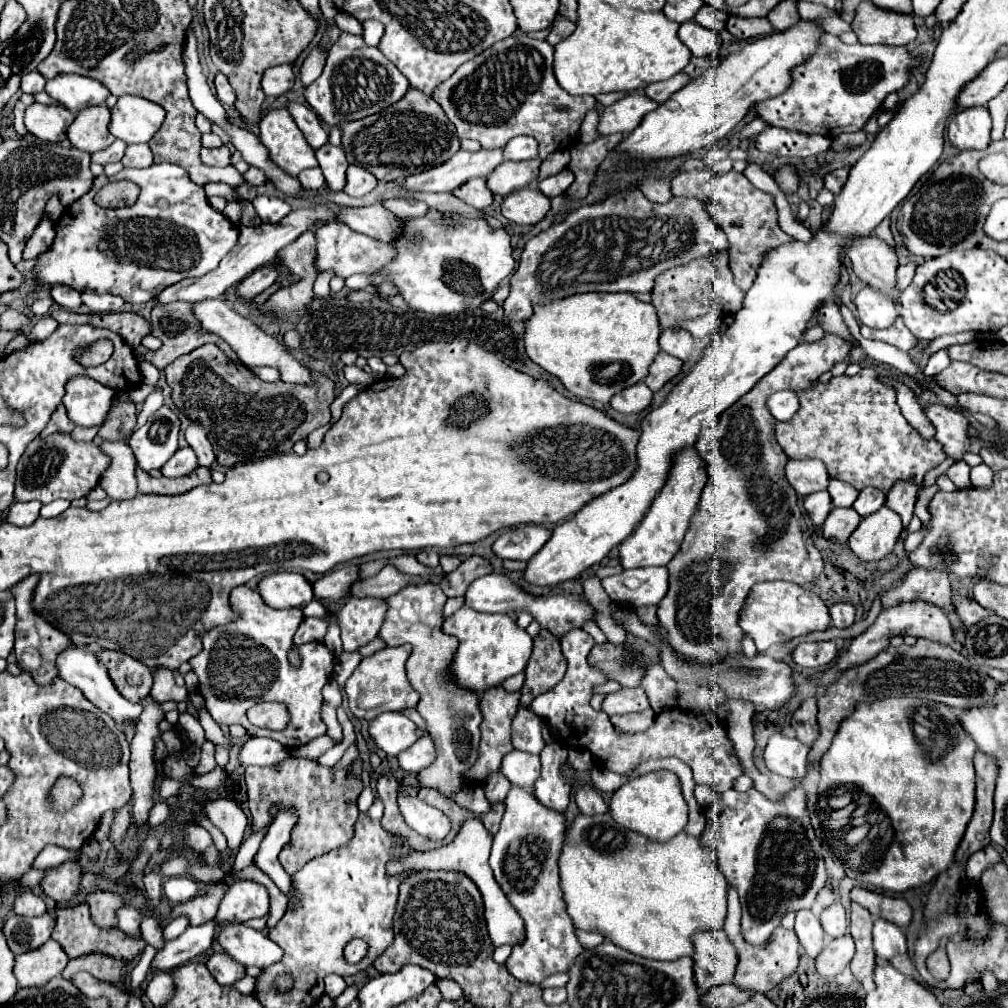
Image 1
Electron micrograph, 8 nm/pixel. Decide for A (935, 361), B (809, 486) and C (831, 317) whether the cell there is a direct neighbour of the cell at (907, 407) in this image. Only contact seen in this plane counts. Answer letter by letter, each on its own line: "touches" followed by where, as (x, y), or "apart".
A: apart
B: apart
C: apart

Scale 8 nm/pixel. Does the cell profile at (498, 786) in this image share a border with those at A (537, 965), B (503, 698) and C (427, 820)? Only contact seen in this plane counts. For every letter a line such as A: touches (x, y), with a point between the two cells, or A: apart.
A: touches (508, 794)
B: touches (488, 774)
C: apart

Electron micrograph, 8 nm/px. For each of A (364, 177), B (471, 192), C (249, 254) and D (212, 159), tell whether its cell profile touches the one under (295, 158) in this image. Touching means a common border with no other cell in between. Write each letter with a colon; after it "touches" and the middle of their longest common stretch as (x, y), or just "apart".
A: apart
B: apart
C: apart
D: apart

